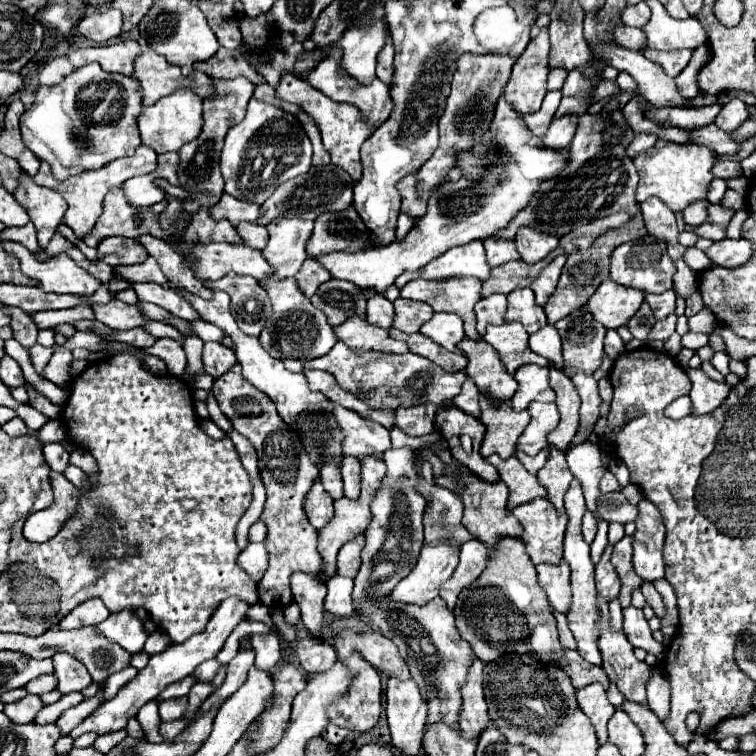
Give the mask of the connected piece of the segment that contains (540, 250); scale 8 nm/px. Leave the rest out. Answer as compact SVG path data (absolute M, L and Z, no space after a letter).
M520 228L514 244L526 264L536 264L558 246L558 238L548 236L548 234L540 234L532 228Z

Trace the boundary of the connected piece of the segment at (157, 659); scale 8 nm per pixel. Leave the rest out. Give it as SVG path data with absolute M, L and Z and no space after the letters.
M238 596L226 598L226 600L216 608L216 612L212 614L212 618L210 618L210 622L208 622L208 626L206 626L206 630L204 630L202 634L192 636L190 640L186 640L186 642L182 642L182 644L172 644L172 646L168 646L164 652L150 656L148 666L146 666L144 670L140 670L140 672L136 674L136 678L134 678L132 682L128 682L112 700L100 704L82 724L78 724L78 726L70 732L70 736L72 738L78 738L78 736L82 736L82 734L86 734L86 732L94 732L94 734L100 736L100 734L110 734L110 732L124 730L128 718L134 718L134 716L138 714L138 710L140 710L146 702L154 700L168 684L180 682L184 676L190 676L198 664L202 664L204 660L214 658L214 656L218 654L218 650L224 646L226 638L232 634L232 630L234 630L242 620L248 618L248 616L246 616L248 610L250 610L250 604L244 604L244 600L240 600Z

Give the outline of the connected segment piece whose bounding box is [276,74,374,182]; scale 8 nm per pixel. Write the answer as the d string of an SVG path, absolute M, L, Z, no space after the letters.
M284 74L280 84L276 86L276 96L280 96L282 100L300 104L318 124L320 132L322 132L322 142L324 148L328 150L328 154L332 156L332 164L344 168L352 180L360 180L362 176L362 164L360 164L360 146L364 144L364 140L374 132L374 126L362 116L362 112L356 106L344 104L344 102L334 102L328 96L324 96L320 90L312 88L308 82L292 76L292 74Z

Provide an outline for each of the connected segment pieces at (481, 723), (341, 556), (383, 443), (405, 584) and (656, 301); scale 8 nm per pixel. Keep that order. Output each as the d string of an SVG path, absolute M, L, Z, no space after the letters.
M476 658L468 668L468 680L460 688L462 708L460 708L458 724L466 736L476 736L492 724L486 712L488 706L482 690L482 670L484 670L484 664Z
M364 534L346 542L338 552L338 574L354 578L360 570L360 552L364 548Z
M332 402L328 404L332 406L332 414L336 416L340 430L344 432L344 444L342 444L344 456L362 458L366 454L372 454L376 458L382 458L382 452L390 448L388 430L382 428L380 424L366 422L348 408L340 408L338 404Z
M440 542L440 544L434 544L434 546L424 544L416 568L392 590L392 600L406 602L406 604L426 604L428 600L436 598L440 584L446 582L452 576L452 572L456 570L458 554L460 554L460 548L450 544L450 542Z
M666 290L664 294L646 294L646 302L650 304L656 320L662 320L662 318L666 318L668 314L674 312L674 308L676 308L676 292Z

